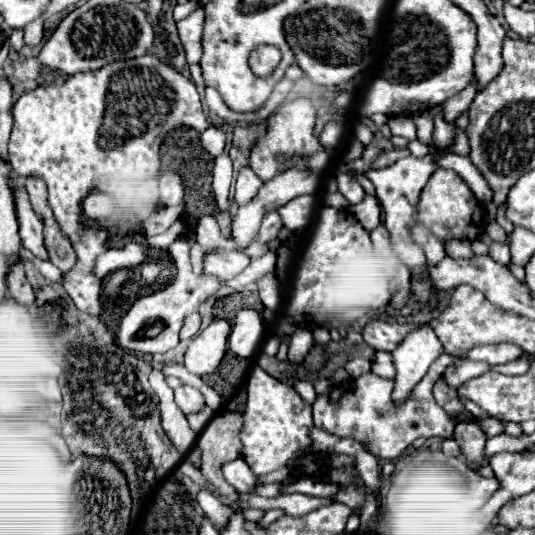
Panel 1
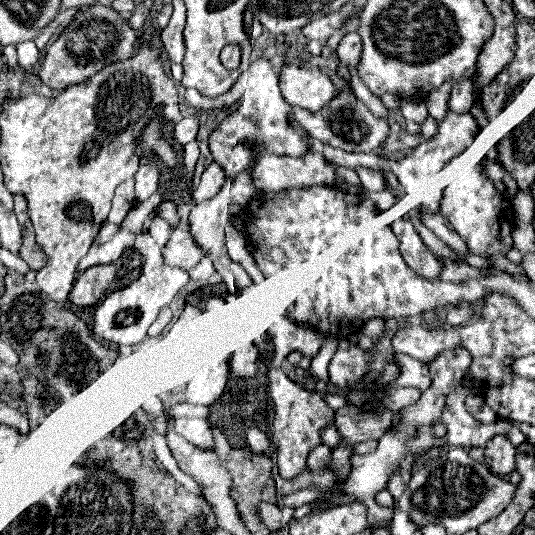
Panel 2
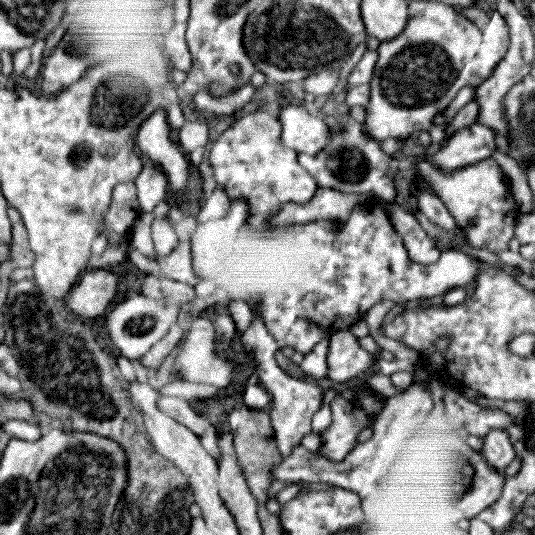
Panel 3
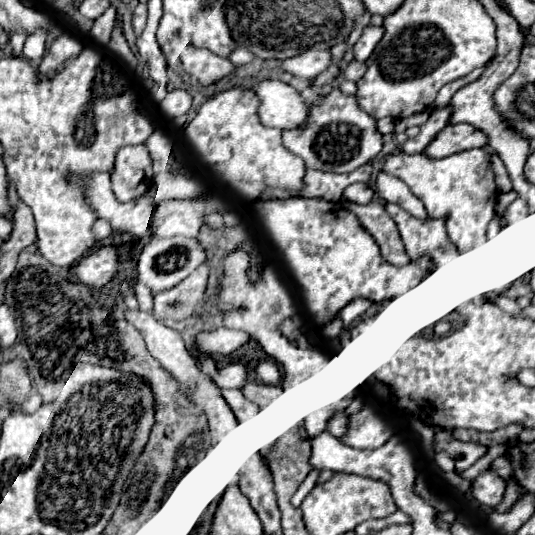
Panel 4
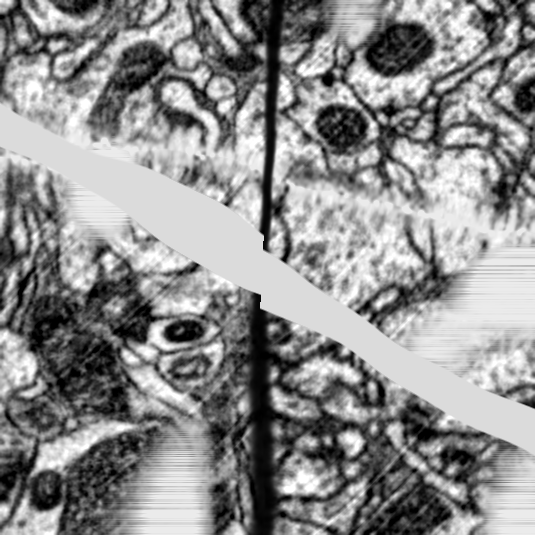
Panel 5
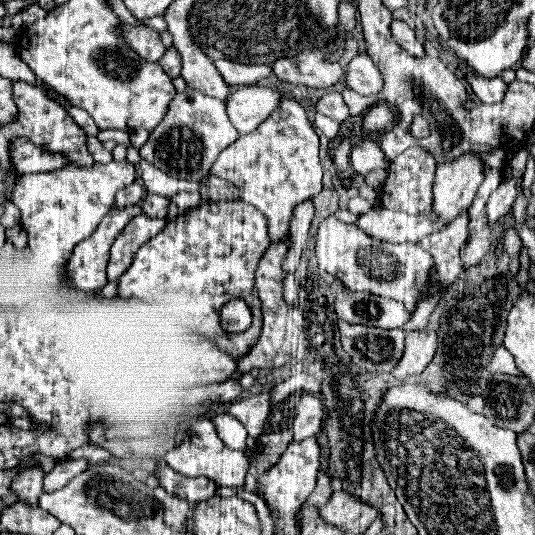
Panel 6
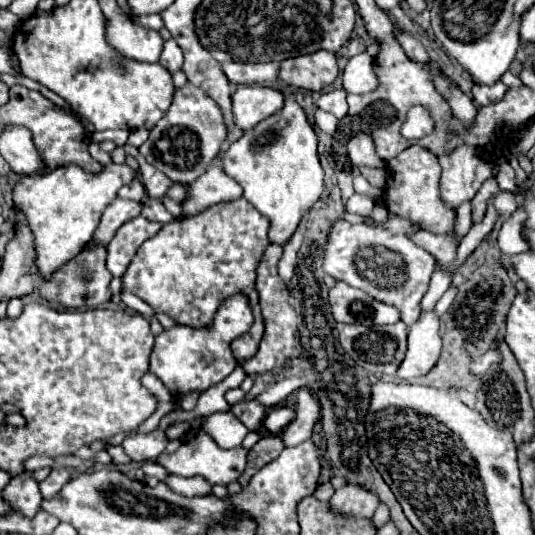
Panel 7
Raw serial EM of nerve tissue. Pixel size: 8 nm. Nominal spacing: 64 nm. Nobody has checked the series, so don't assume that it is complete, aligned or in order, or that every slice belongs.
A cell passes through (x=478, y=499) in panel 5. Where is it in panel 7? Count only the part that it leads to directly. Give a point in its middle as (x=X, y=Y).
(x=22, y=493)

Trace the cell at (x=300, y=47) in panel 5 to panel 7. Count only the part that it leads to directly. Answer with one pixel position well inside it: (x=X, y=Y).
(x=235, y=73)

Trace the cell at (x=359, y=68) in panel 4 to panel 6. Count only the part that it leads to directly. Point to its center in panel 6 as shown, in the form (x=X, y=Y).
(x=171, y=64)

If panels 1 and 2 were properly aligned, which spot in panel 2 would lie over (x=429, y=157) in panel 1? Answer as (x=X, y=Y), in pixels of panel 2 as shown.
(x=444, y=144)

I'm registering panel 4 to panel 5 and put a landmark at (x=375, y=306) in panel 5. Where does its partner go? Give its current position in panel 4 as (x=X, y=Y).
(x=349, y=311)

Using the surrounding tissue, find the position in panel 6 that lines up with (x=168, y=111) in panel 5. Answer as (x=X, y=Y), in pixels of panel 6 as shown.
(x=387, y=135)

